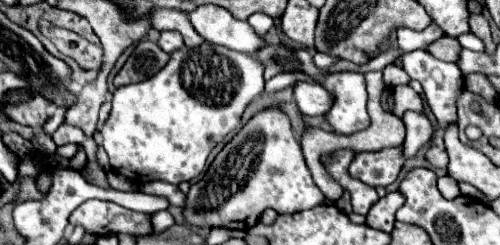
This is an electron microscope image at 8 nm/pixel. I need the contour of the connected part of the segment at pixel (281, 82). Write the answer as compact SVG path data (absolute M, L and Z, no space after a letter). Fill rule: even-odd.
M294 71L289 73L282 72L265 82L264 93L269 94L280 91L294 84L297 81L307 81L310 83L317 83L310 76L299 71Z

